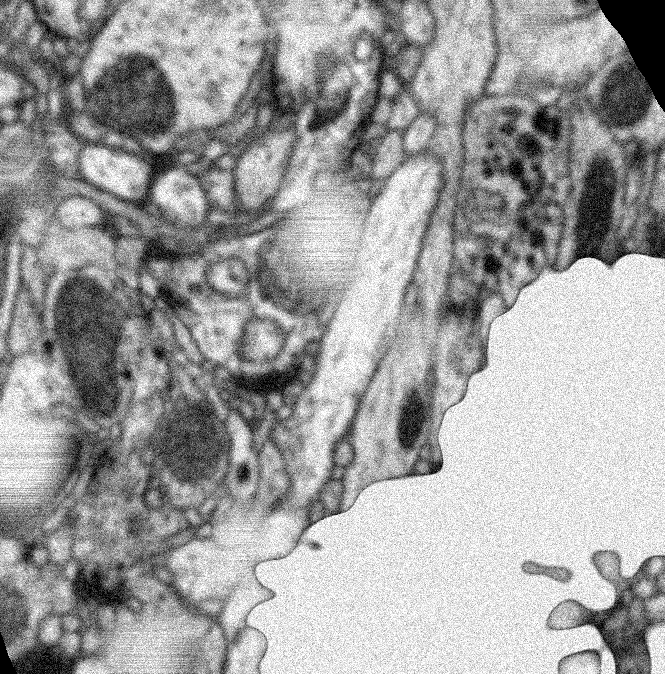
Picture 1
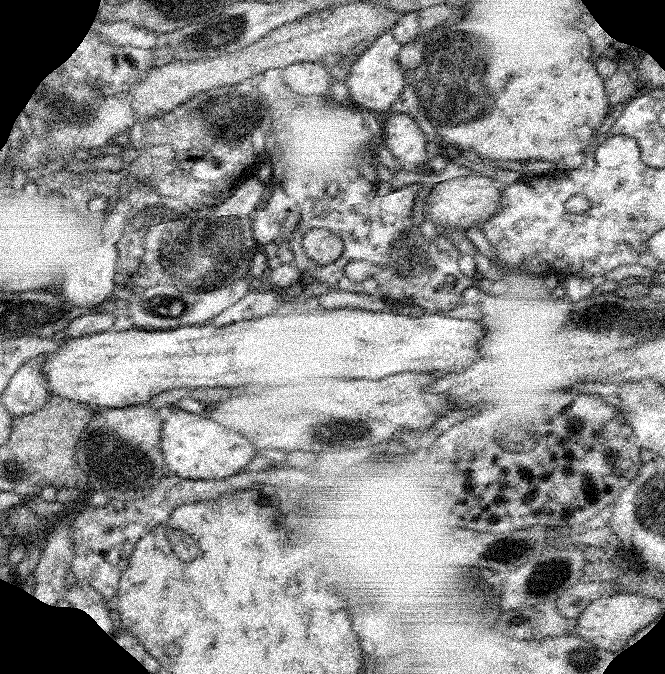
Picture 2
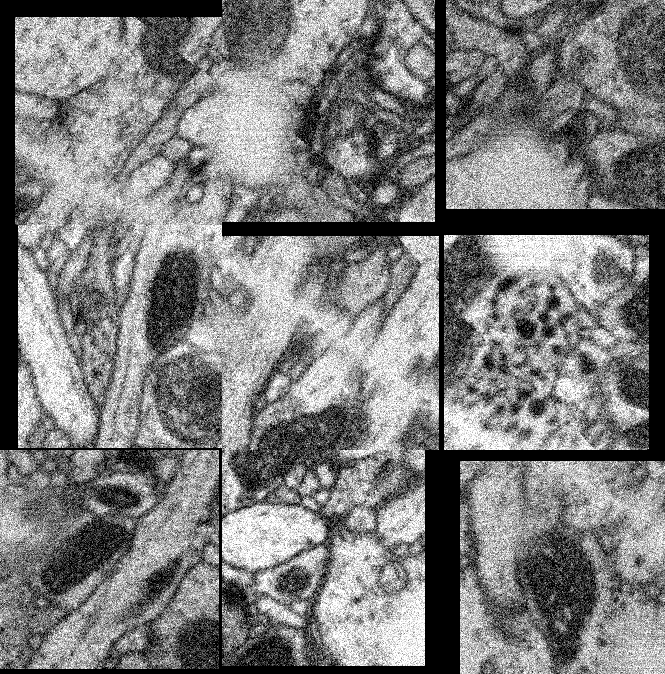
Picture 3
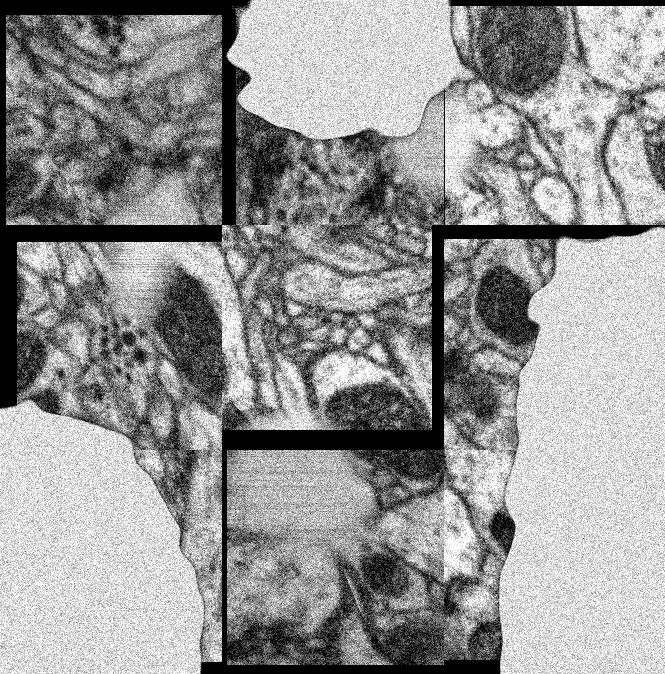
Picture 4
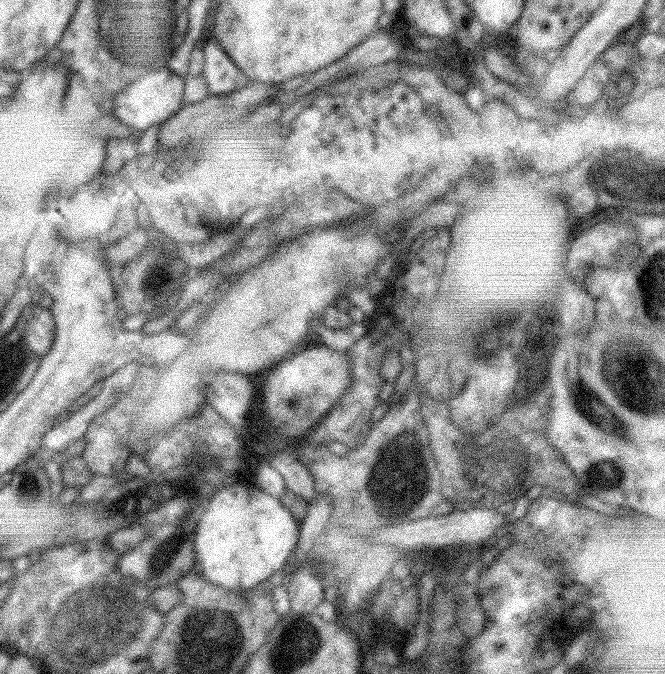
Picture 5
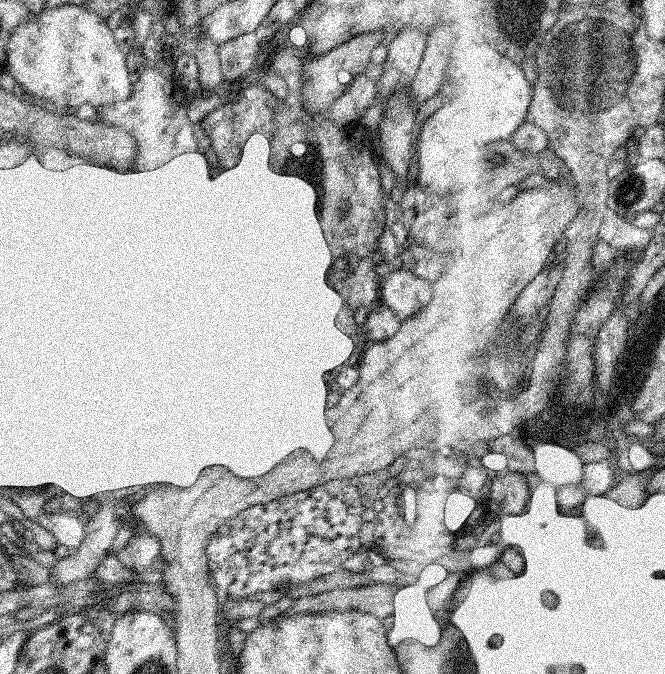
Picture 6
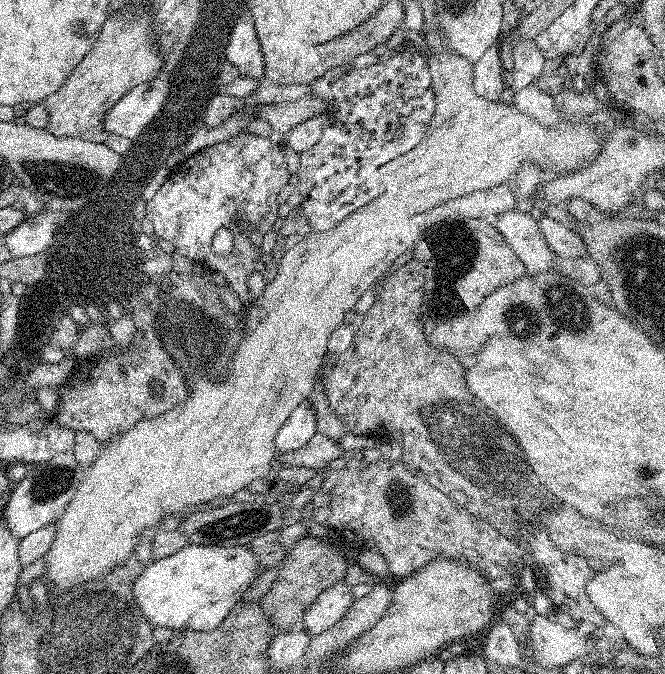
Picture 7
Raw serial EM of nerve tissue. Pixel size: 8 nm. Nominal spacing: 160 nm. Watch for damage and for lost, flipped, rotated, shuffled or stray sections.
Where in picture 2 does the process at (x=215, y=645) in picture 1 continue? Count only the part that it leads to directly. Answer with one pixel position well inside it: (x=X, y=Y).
(x=0, y=362)

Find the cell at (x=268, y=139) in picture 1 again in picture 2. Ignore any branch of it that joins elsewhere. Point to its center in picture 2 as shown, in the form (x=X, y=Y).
(x=462, y=202)

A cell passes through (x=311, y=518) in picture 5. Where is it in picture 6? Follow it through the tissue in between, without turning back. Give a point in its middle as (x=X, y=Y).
(x=428, y=78)

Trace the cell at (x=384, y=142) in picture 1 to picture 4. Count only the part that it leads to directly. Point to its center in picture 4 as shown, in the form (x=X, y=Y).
(x=314, y=286)

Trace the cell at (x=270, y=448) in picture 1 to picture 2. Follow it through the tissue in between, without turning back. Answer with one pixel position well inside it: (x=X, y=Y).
(x=254, y=305)

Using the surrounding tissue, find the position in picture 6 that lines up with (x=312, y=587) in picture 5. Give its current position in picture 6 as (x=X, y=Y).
(x=404, y=73)

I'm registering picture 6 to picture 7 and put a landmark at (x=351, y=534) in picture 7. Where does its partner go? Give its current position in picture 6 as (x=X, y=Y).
(x=359, y=137)

